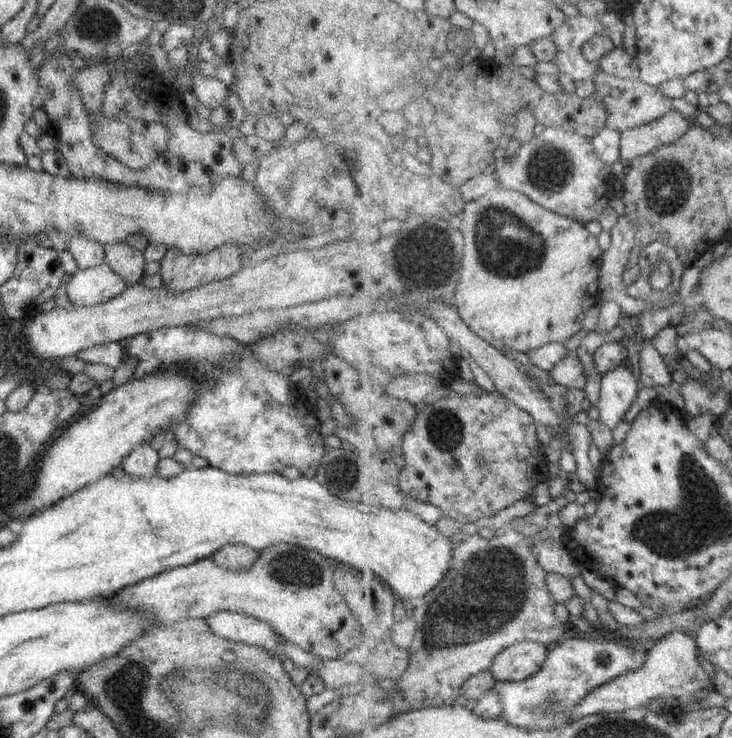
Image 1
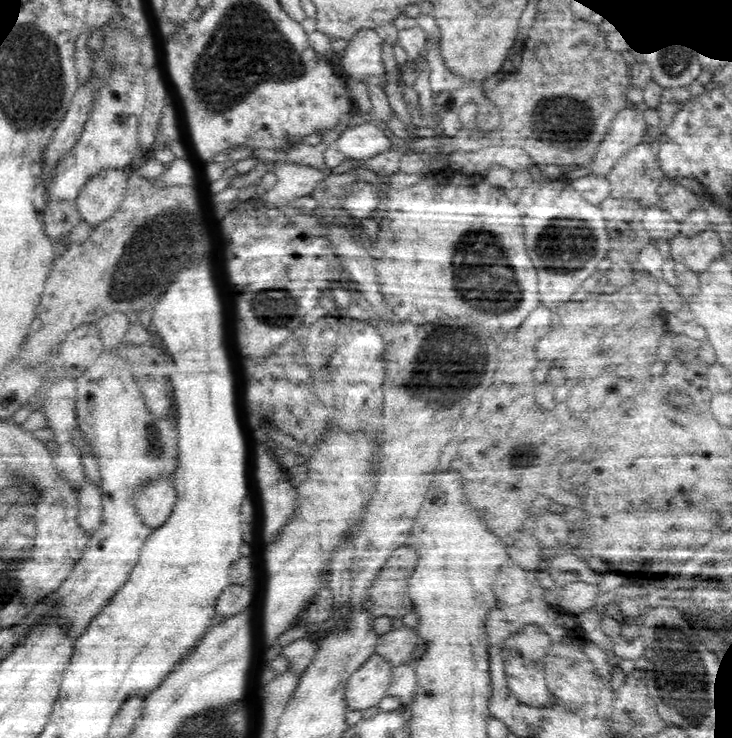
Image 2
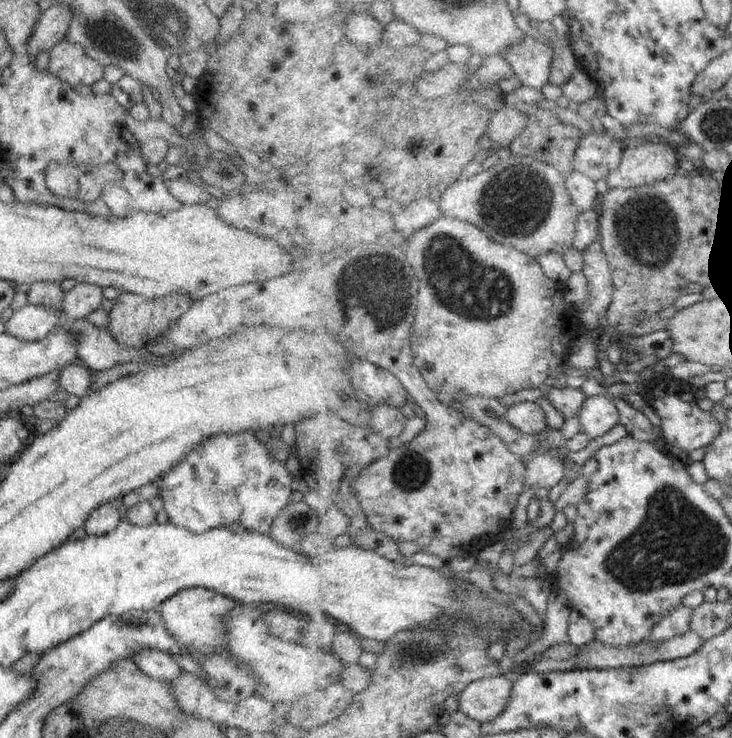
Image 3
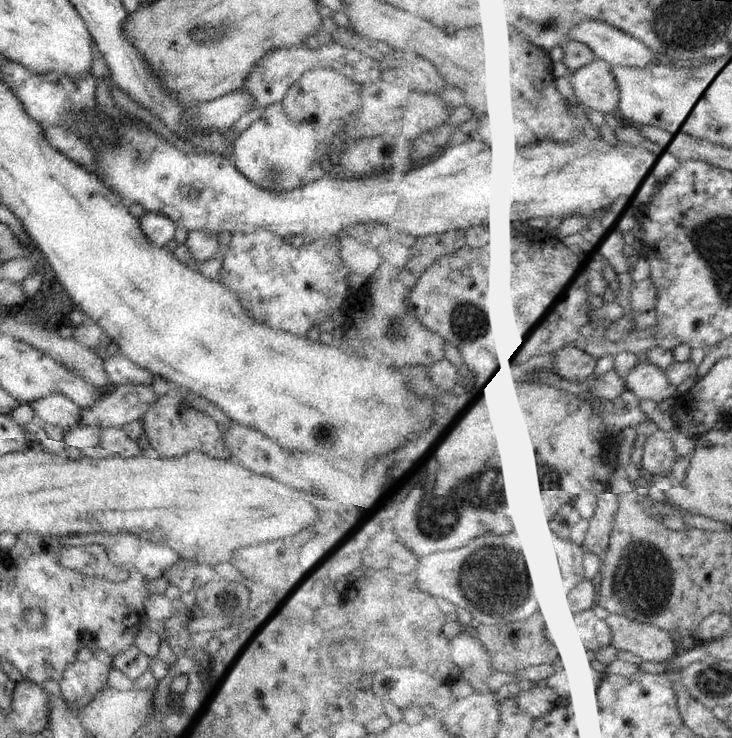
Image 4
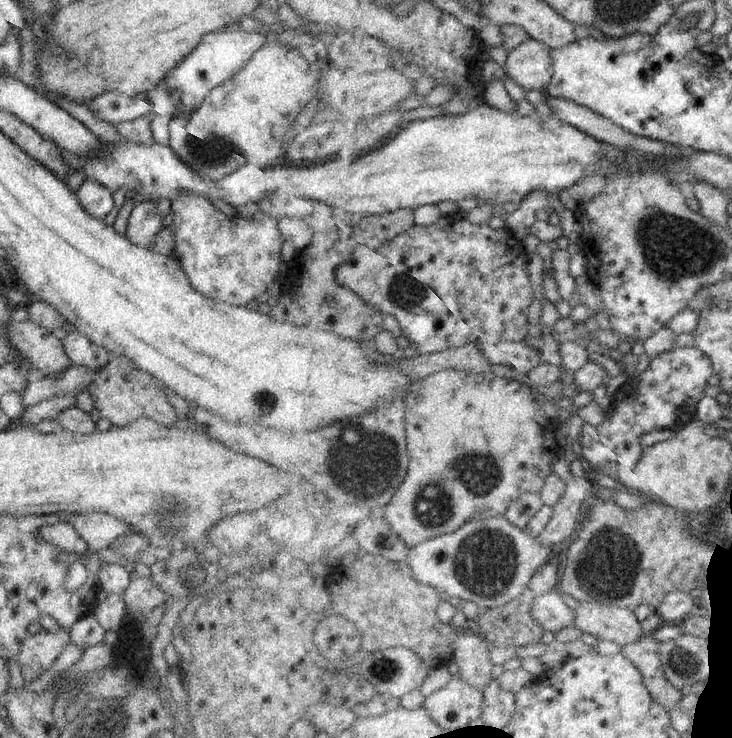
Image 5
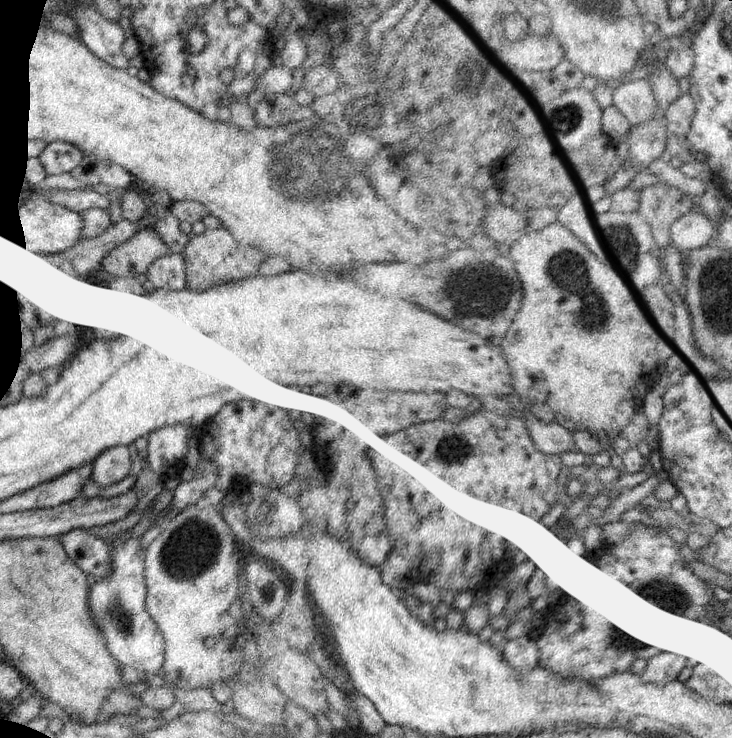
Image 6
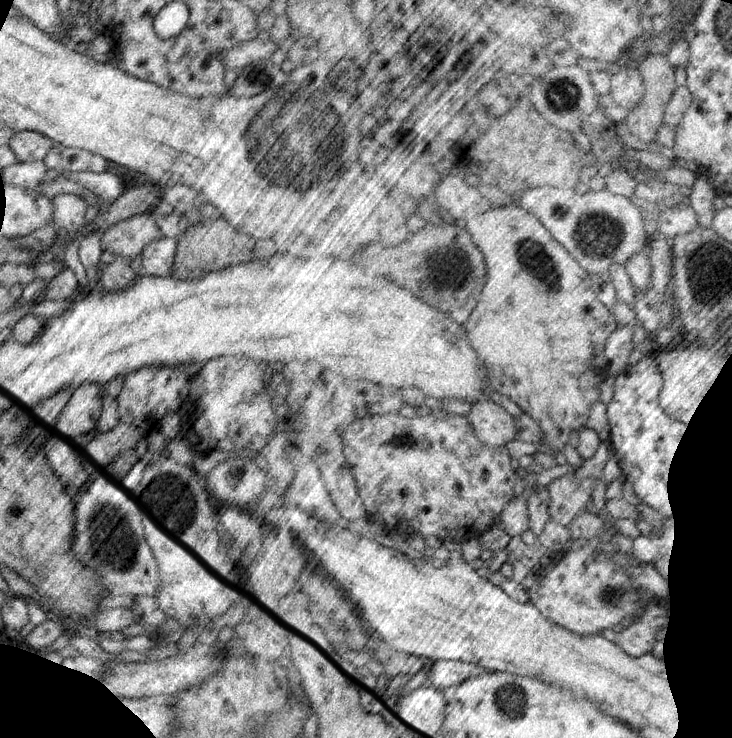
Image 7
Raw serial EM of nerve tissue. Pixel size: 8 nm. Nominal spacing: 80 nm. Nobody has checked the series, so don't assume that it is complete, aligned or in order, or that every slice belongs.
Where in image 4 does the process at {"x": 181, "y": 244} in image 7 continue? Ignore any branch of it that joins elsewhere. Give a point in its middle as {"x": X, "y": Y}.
{"x": 172, "y": 427}

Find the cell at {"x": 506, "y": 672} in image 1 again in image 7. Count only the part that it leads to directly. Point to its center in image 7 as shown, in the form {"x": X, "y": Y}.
{"x": 423, "y": 711}

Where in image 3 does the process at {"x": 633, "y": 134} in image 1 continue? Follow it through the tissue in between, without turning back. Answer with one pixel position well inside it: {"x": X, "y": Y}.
{"x": 640, "y": 167}

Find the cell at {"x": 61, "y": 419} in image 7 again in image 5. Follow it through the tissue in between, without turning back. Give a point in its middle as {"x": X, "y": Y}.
{"x": 94, "y": 199}

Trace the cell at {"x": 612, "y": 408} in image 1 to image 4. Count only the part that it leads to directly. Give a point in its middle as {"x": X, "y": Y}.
{"x": 647, "y": 381}

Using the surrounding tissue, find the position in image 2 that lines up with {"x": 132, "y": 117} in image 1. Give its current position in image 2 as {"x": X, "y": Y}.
{"x": 550, "y": 664}

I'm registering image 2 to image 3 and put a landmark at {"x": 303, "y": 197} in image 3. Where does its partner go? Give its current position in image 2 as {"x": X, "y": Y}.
{"x": 531, "y": 449}

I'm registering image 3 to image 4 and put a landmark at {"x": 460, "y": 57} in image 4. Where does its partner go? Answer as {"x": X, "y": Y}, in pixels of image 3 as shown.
{"x": 365, "y": 728}

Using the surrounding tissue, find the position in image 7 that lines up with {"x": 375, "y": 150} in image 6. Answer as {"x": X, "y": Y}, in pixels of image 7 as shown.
{"x": 354, "y": 116}

